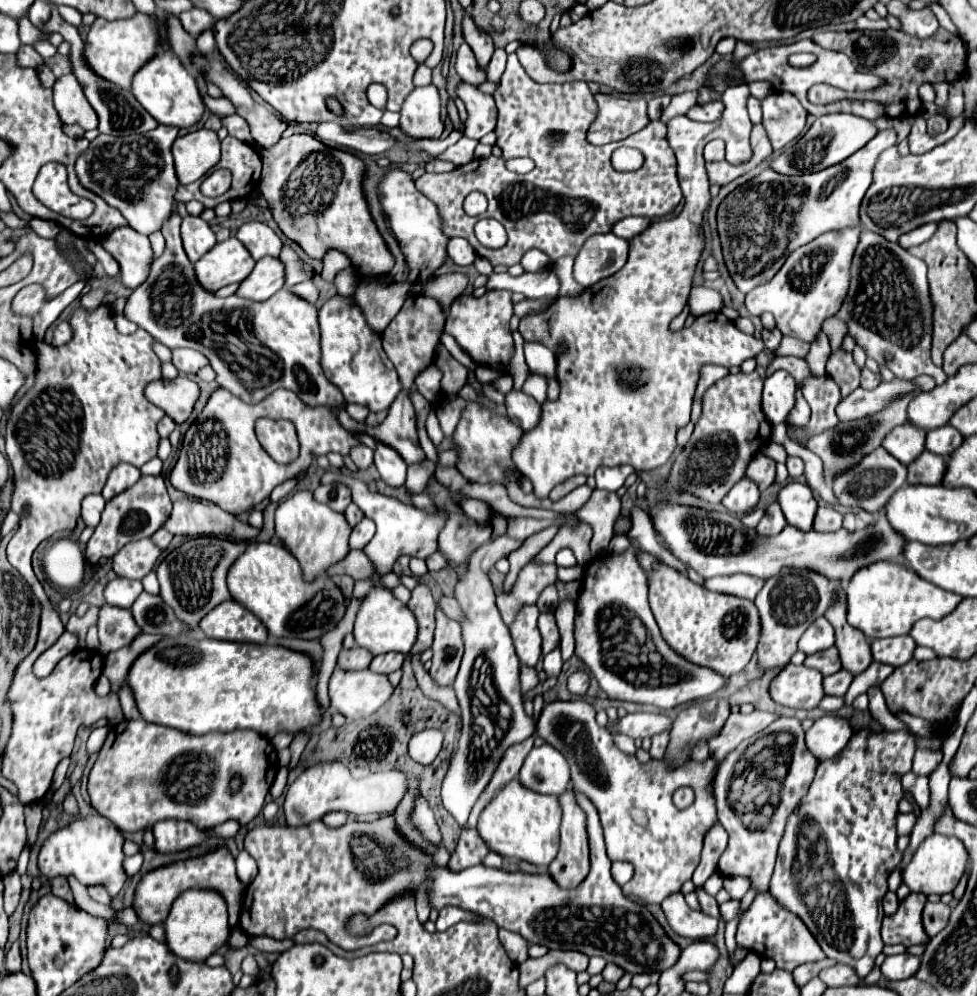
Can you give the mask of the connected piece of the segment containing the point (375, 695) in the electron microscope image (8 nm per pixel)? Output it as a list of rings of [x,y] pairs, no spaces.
[[[335,669],[329,679],[331,707],[345,715],[347,721],[373,715],[393,693],[393,685],[385,675],[363,671]]]

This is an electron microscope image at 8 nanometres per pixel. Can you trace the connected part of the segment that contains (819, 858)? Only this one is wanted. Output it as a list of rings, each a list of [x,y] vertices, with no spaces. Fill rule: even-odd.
[[[867,727],[865,729],[857,729],[851,735],[847,747],[839,755],[835,755],[835,759],[827,759],[827,761],[819,763],[815,779],[813,779],[807,795],[801,799],[799,807],[789,815],[783,839],[779,843],[779,857],[777,857],[777,863],[775,863],[775,873],[771,877],[769,893],[779,901],[781,907],[791,911],[793,915],[799,915],[799,919],[807,925],[807,929],[813,933],[813,937],[817,939],[817,943],[821,945],[823,953],[829,959],[835,959],[837,963],[845,963],[845,965],[853,967],[859,977],[865,977],[873,969],[875,957],[883,949],[883,941],[881,941],[881,933],[879,933],[881,931],[881,921],[883,921],[881,901],[883,901],[885,893],[889,891],[887,889],[889,873],[895,871],[901,865],[901,859],[903,859],[903,853],[897,849],[897,829],[895,829],[895,823],[897,823],[897,815],[899,815],[899,801],[903,799],[901,777],[911,769],[911,761],[913,761],[915,749],[917,749],[915,747],[915,737],[909,731],[879,731],[879,733],[873,733]]]

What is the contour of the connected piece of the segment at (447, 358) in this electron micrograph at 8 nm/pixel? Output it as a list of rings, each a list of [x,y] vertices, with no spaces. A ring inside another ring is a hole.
[[[439,345],[435,349],[435,363],[439,365],[439,369],[443,371],[443,381],[441,381],[441,387],[443,387],[443,393],[447,397],[451,395],[457,395],[457,391],[467,383],[467,369],[457,363],[447,349],[443,349],[443,345]]]

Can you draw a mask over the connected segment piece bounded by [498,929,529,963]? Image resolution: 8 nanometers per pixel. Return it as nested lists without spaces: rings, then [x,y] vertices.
[[[498,931],[499,941],[505,945],[505,951],[511,955],[511,959],[515,963],[523,963],[527,959],[527,947],[529,943],[521,939],[521,935],[515,935],[515,933],[509,933],[509,931]]]

